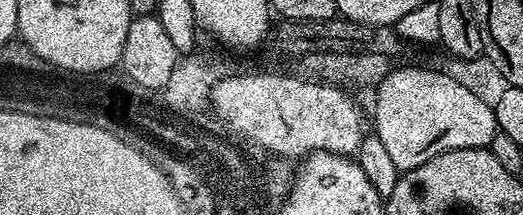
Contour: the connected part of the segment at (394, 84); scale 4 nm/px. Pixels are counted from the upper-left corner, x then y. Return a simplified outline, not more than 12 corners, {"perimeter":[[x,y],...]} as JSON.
{"perimeter":[[392,68],[374,136],[400,171],[485,149],[495,110],[437,71]]}

